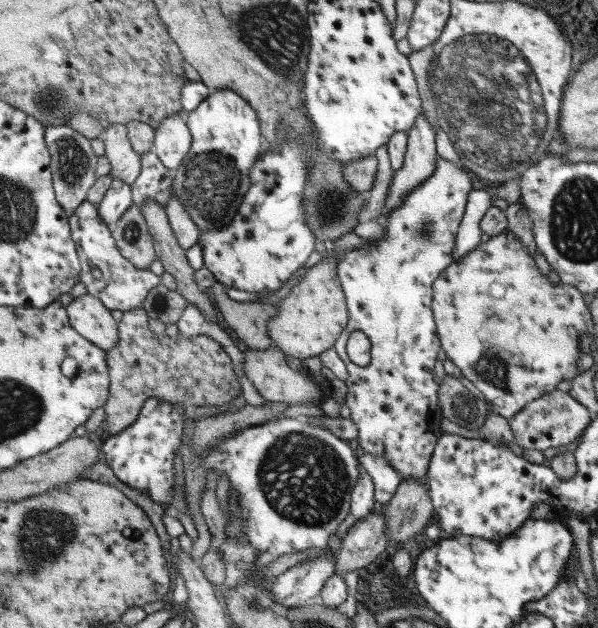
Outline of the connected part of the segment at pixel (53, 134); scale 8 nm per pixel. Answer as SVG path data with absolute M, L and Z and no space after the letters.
M68 124L46 127L46 144L52 157L50 168L54 176L54 190L63 209L72 216L88 200L89 190L99 178L96 171L100 158L93 151L92 139Z

